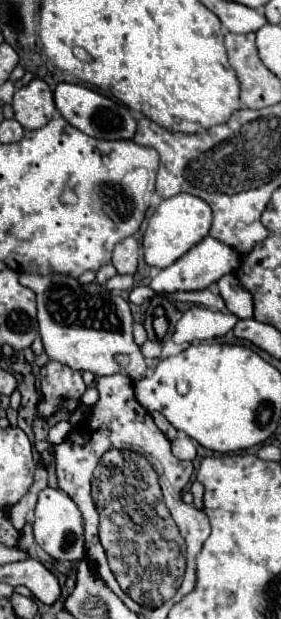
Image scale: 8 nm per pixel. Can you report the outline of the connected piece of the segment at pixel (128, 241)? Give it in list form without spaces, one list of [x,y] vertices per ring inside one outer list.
[[[133,236],[121,240],[113,250],[113,266],[119,274],[135,274],[137,270],[137,256],[139,256],[139,244]]]

